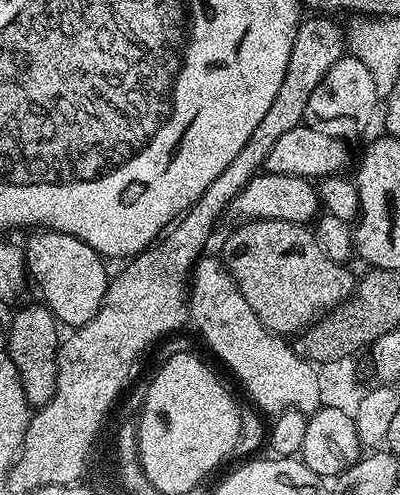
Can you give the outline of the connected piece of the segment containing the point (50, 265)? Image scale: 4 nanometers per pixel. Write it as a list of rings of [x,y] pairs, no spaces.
[[[54,229],[33,231],[28,237],[29,242],[23,245],[25,268],[32,284],[34,281],[41,292],[40,300],[62,326],[76,327],[90,321],[95,311],[99,311],[111,280],[101,254],[75,235]]]

